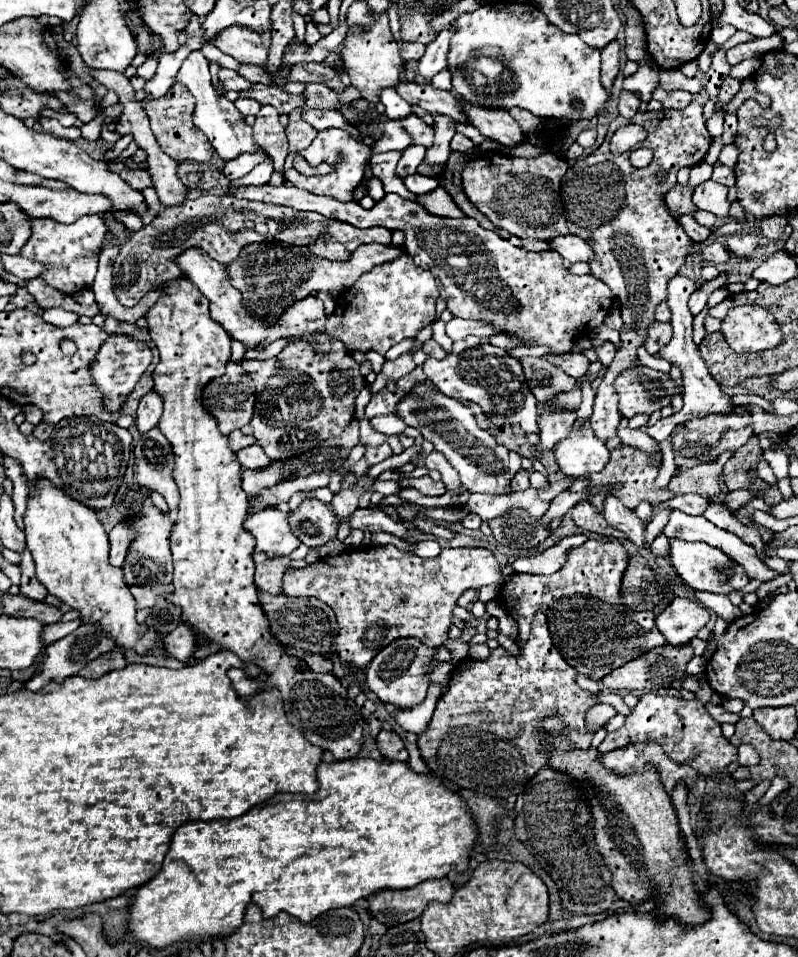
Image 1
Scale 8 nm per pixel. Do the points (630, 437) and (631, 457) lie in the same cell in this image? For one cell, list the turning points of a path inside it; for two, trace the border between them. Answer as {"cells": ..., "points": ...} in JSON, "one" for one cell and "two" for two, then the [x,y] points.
{"cells":"two","points":[[622,443],[645,452],[649,460],[659,469]]}

